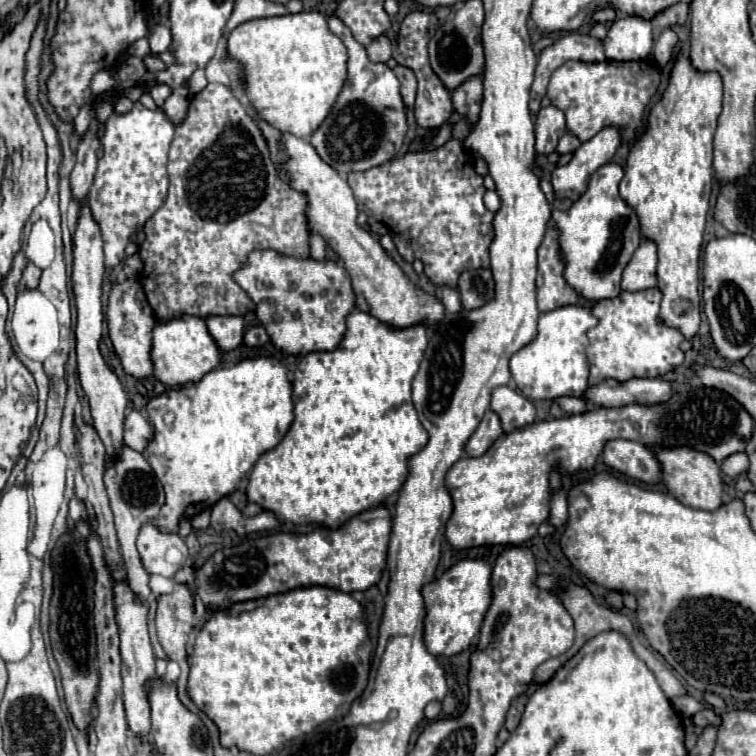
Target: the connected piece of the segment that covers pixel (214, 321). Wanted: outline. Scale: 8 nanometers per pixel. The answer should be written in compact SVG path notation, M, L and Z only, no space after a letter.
M209 315L205 319L211 337L215 339L217 347L227 353L241 345L245 321L241 317L223 317L223 315Z

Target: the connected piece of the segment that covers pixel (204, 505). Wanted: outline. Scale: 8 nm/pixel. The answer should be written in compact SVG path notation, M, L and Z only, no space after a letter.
M275 357L245 359L233 367L209 371L199 383L155 395L145 405L145 411L153 435L143 451L143 457L149 461L165 489L165 505L151 523L163 533L177 533L179 521L183 517L189 519L195 513L213 507L219 499L231 495L241 477L257 463L259 455L263 455L267 449L273 449L283 439L293 421L291 381L287 379L285 367Z

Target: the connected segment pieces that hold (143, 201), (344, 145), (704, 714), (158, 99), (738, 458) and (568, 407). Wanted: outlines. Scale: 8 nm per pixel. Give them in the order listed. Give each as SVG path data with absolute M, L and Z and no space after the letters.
M139 101L133 105L133 109L125 115L113 113L107 119L105 135L101 139L103 145L103 157L99 159L99 167L95 173L95 181L89 193L89 209L93 219L101 227L103 235L103 251L105 251L105 267L115 267L125 259L125 247L129 243L131 233L137 227L143 227L145 221L163 205L167 197L169 177L167 177L167 153L169 145L173 141L173 123L167 121L167 115L163 111L149 111Z
M327 17L327 25L335 35L341 37L347 47L347 81L327 119L319 125L309 141L319 157L341 177L345 177L353 171L367 171L391 161L403 147L407 133L407 115L405 103L399 93L397 75L387 65L369 61L365 47L361 43L355 43L351 31L337 17Z
M705 707L705 709L701 709L701 711L697 711L697 713L693 715L693 723L695 723L697 727L707 727L707 725L719 727L719 725L721 725L721 719L719 719L719 715L717 715L711 707Z
M159 83L159 87L151 87L149 95L155 99L155 103L161 107L167 99L167 95L171 95L171 87L163 87L163 83Z
M735 453L735 455L729 455L723 463L721 463L721 471L729 477L737 477L741 473L745 473L749 467L749 459L745 453Z
M561 397L557 399L557 403L567 411L567 413L573 413L573 415L579 415L583 411L587 411L587 403L577 399L577 397Z

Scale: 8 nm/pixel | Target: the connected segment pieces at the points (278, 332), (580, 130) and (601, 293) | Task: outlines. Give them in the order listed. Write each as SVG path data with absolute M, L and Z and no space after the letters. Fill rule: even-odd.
M259 249L249 253L233 279L255 303L255 317L265 327L271 343L289 355L333 351L345 335L345 317L355 309L351 277L343 263L333 259L299 259L273 249Z
M567 61L553 71L547 97L551 105L563 111L567 119L567 129L581 143L595 137L605 127L617 127L621 133L621 143L631 143L643 127L645 107L661 85L661 69L651 61L603 61L603 63L583 63Z
M615 163L599 167L589 181L587 191L567 211L553 211L559 227L559 251L563 251L567 283L589 301L609 299L621 293L621 273L641 243L639 219L635 211L619 197L623 169Z

